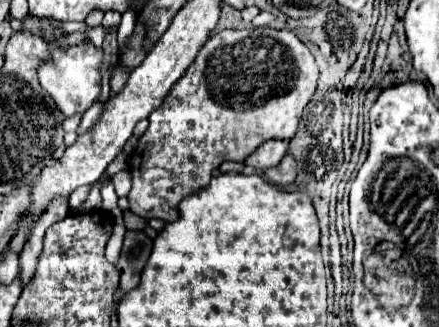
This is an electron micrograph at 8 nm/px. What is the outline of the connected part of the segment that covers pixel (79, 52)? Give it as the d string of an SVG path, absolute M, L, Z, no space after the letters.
M44 36L42 40L50 48L50 58L40 60L38 64L38 78L42 88L52 96L58 110L66 118L72 118L74 114L84 114L98 100L102 92L102 74L100 74L102 54L104 54L102 48L96 48L88 38L84 38L76 46L56 46L52 44L52 40Z

